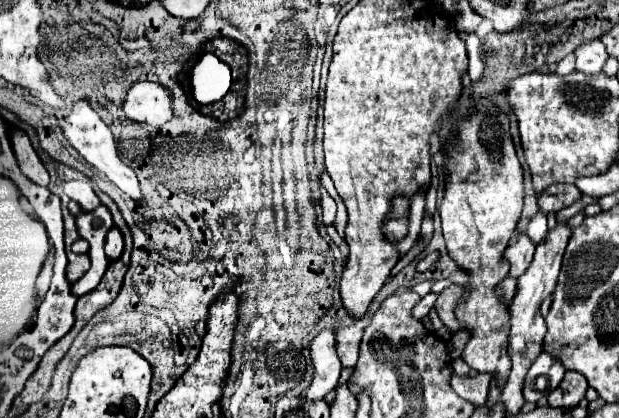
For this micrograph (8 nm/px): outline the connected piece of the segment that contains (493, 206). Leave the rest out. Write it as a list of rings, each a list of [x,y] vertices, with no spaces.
[[[502,100],[494,102],[482,102],[474,108],[472,116],[464,120],[458,128],[458,138],[448,144],[450,158],[448,158],[448,174],[446,174],[446,196],[440,204],[440,216],[442,216],[442,232],[444,240],[448,246],[448,254],[452,260],[462,266],[470,274],[470,282],[466,284],[470,296],[460,302],[456,308],[456,318],[464,324],[464,328],[472,330],[472,338],[462,350],[462,360],[478,370],[478,372],[488,372],[488,374],[498,374],[498,384],[502,386],[508,372],[510,372],[510,358],[506,352],[506,342],[508,342],[508,308],[494,296],[494,288],[498,282],[504,280],[508,274],[508,264],[500,264],[502,254],[514,234],[516,222],[522,212],[522,168],[514,152],[512,138],[508,134],[508,124],[510,124],[510,110]]]

